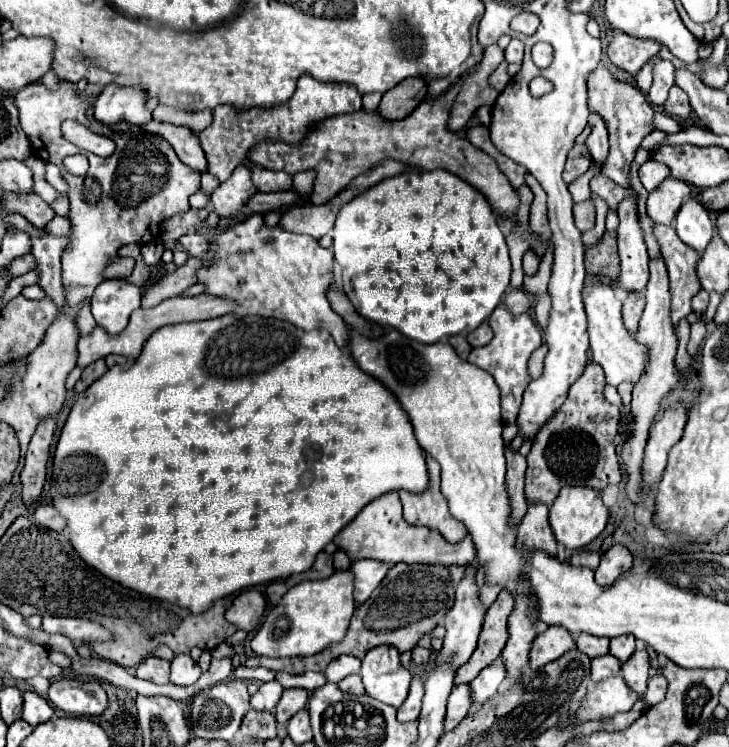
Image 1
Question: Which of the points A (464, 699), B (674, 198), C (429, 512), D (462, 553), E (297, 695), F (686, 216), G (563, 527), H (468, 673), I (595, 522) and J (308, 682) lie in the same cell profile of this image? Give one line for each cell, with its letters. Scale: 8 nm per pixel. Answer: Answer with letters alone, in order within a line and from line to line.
A
B
C
D
E
F
G I
H
J

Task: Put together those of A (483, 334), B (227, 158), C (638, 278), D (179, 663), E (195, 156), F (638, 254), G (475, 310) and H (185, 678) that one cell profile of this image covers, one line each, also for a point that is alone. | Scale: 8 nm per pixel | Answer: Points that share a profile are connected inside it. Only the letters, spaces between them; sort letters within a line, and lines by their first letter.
A
B
C F
D H
E
G

